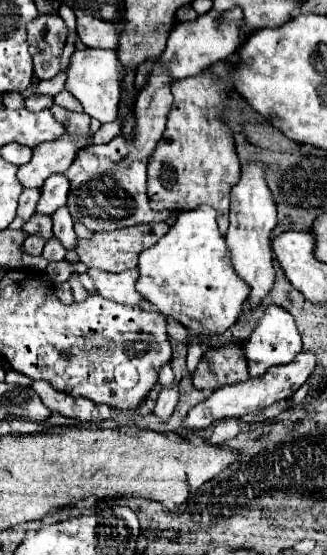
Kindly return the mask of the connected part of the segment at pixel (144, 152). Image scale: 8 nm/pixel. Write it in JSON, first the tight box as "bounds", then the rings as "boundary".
{"bounds":[64,65,176,231],"boundary":[[[156,65],[148,79],[148,85],[138,93],[134,103],[136,129],[134,141],[124,139],[122,135],[114,137],[106,145],[90,145],[78,151],[78,157],[64,171],[70,179],[70,193],[66,207],[70,209],[72,221],[82,223],[90,231],[114,231],[122,227],[142,225],[142,223],[174,223],[176,215],[172,211],[156,213],[150,207],[150,199],[146,195],[146,165],[148,157],[152,157],[156,143],[162,139],[166,115],[172,107],[170,85],[174,79],[164,65]]]}

